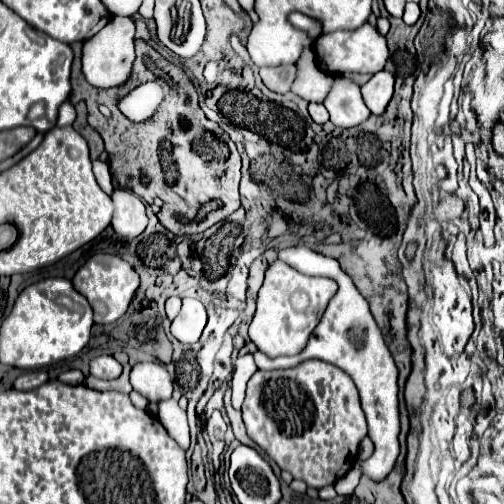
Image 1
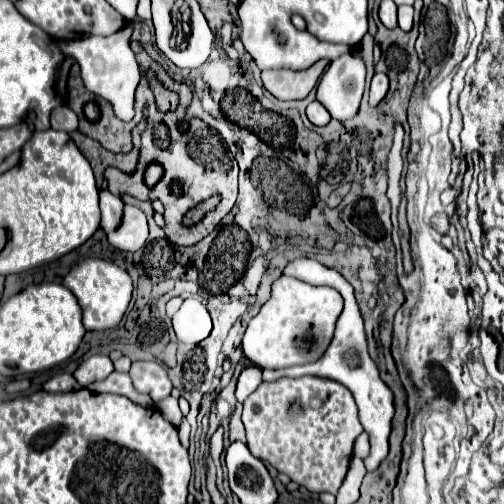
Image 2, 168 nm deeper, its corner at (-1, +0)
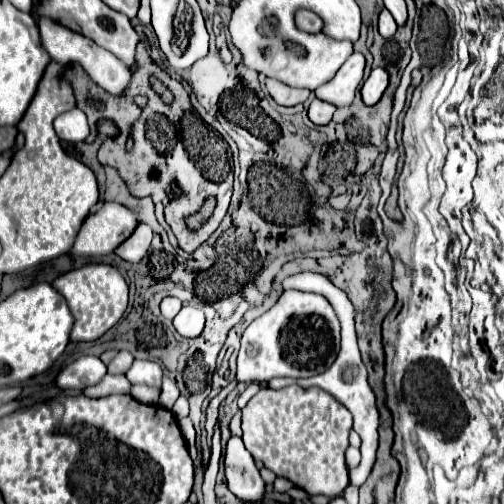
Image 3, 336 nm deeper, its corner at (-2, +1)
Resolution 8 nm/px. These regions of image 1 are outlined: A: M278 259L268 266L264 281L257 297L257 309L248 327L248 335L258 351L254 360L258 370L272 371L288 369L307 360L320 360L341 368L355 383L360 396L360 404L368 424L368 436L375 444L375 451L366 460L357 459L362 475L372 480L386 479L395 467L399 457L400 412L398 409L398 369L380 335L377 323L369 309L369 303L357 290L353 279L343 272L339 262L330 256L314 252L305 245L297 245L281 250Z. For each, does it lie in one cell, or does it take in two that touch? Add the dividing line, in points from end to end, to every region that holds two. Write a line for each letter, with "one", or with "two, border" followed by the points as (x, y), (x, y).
A: two, border (278, 259), (308, 275), (330, 277), (337, 288), (300, 352), (268, 357), (258, 351)

